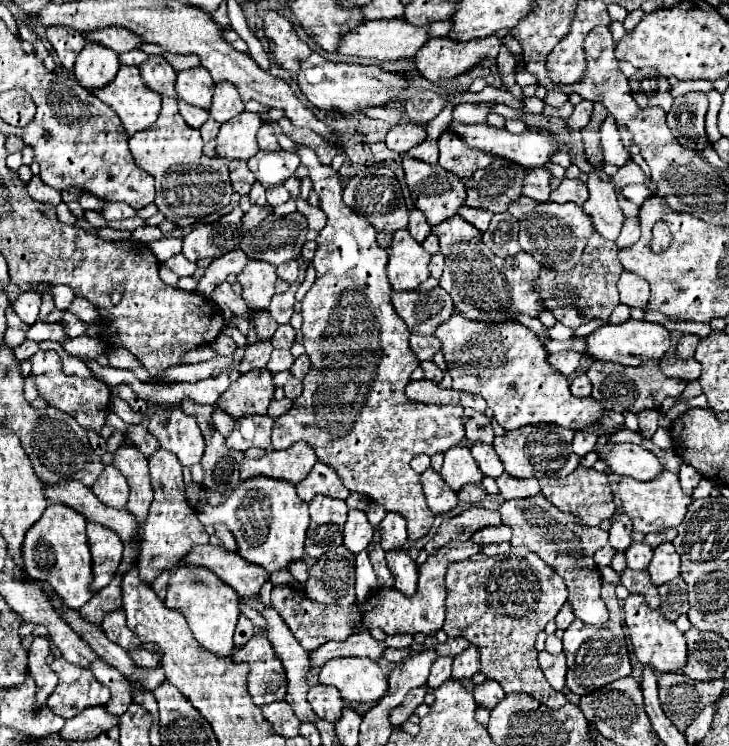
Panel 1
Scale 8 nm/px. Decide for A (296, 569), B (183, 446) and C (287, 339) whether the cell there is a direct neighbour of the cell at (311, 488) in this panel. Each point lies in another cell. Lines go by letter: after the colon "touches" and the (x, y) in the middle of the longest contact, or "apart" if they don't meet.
A: apart
B: apart
C: apart

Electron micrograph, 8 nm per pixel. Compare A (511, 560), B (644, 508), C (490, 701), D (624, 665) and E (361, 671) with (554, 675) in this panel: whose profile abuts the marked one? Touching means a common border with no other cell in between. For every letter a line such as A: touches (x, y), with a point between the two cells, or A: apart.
A: touches (544, 675)
B: apart
C: apart
D: touches (566, 667)
E: apart

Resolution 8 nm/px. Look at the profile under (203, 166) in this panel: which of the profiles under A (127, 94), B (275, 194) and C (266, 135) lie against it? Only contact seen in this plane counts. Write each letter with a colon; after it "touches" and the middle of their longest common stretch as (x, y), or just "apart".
A: touches (152, 122)
B: apart
C: apart

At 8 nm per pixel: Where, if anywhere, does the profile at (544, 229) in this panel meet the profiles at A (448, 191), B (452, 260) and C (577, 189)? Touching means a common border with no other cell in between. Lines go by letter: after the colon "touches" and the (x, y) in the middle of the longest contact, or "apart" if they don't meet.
A: apart
B: touches (533, 257)
C: touches (566, 202)

